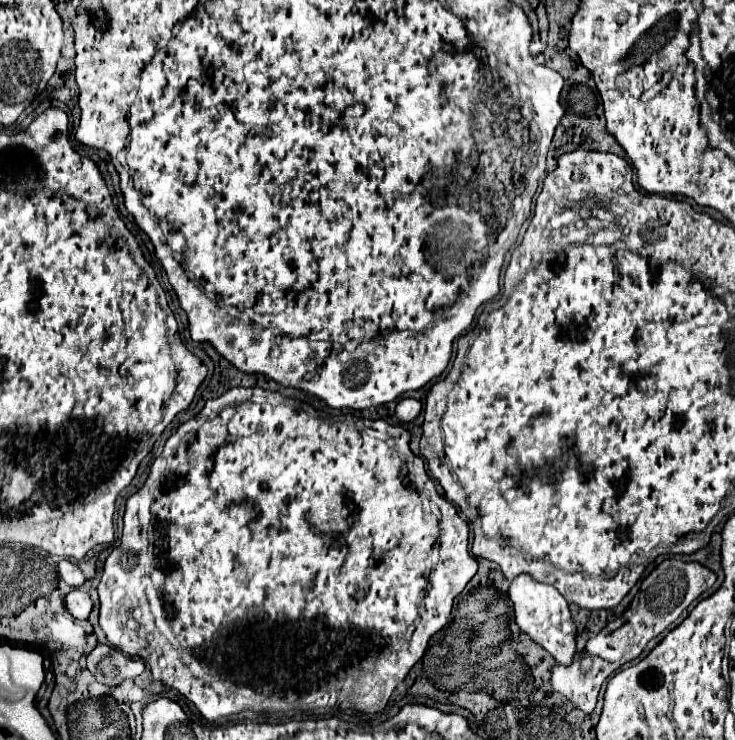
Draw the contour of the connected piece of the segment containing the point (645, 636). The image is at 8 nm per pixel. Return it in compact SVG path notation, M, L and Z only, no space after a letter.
M670 559L662 561L640 583L640 589L638 589L632 605L624 613L626 623L620 629L616 629L614 633L602 631L600 635L596 635L594 639L590 639L586 643L586 649L574 657L572 665L568 665L568 667L556 665L552 669L554 691L568 697L584 713L592 713L592 709L598 701L602 683L612 673L616 673L622 665L638 659L640 653L644 651L644 647L648 645L648 641L654 639L656 635L660 635L662 631L666 631L682 615L682 611L692 601L696 601L702 593L706 593L714 583L716 583L716 575L700 563L682 563L682 561L670 561Z

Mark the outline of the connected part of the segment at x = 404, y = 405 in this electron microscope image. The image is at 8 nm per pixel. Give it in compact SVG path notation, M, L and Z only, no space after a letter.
M402 399L396 405L396 417L402 423L410 423L410 421L414 421L420 415L420 409L422 409L420 401L416 401L416 399Z

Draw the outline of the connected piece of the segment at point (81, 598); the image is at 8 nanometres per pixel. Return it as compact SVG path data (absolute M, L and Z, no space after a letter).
M72 589L66 597L66 607L74 619L86 621L90 617L90 611L92 611L92 601L90 601L88 591Z

